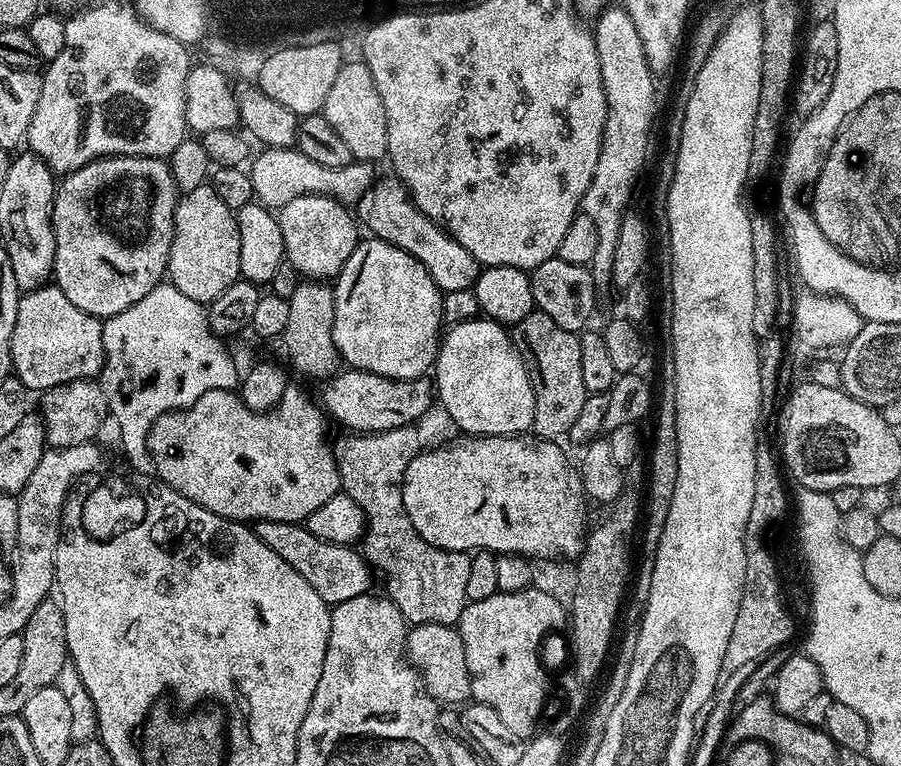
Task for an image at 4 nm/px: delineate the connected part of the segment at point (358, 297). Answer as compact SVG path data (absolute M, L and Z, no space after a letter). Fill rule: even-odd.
M361 239L354 254L342 266L334 280L334 344L339 359L349 369L385 376L391 380L419 380L433 367L442 339L442 302L440 287L430 274L406 250L385 240Z

